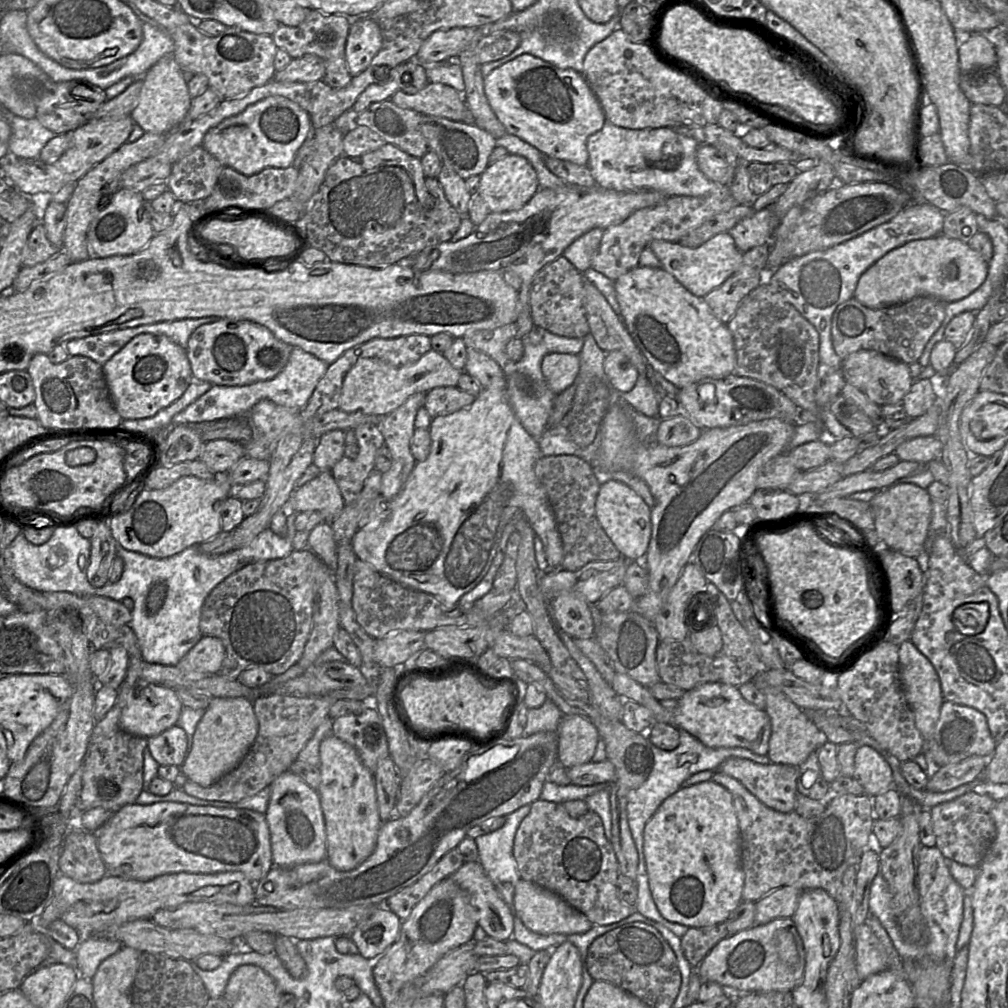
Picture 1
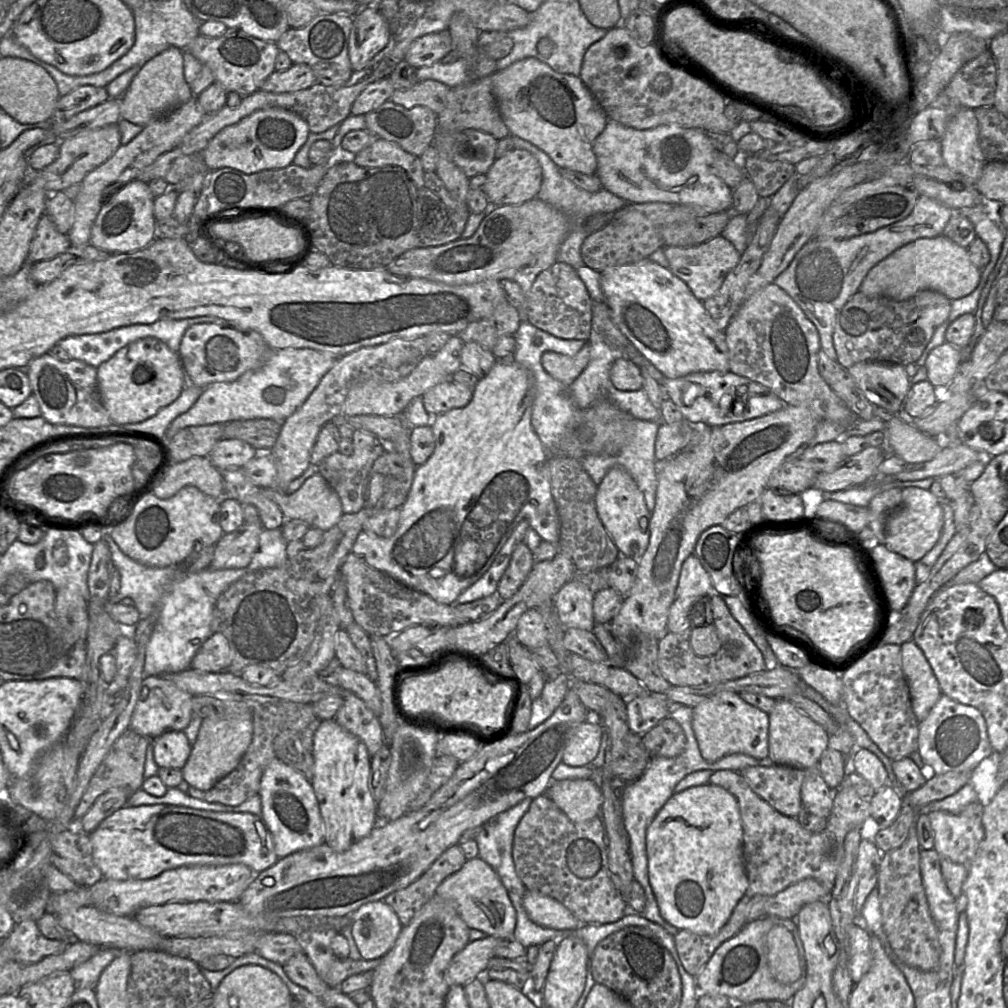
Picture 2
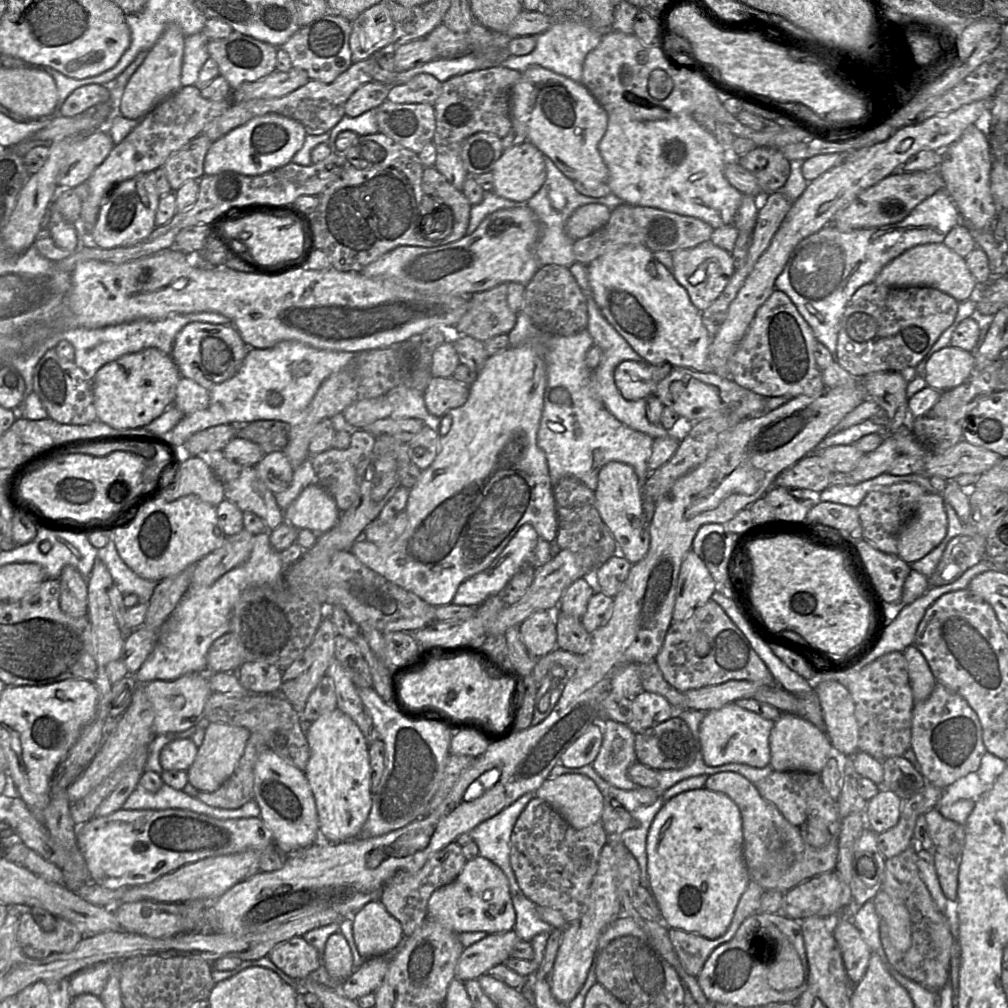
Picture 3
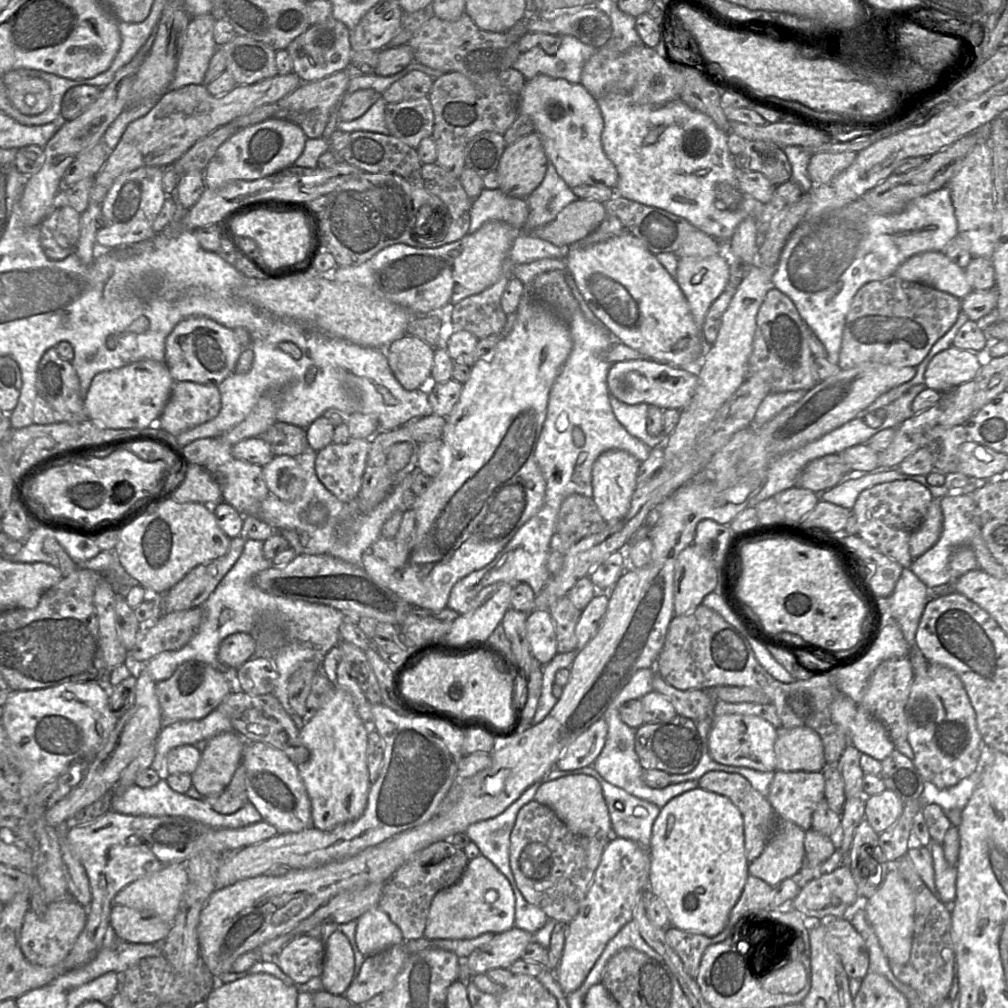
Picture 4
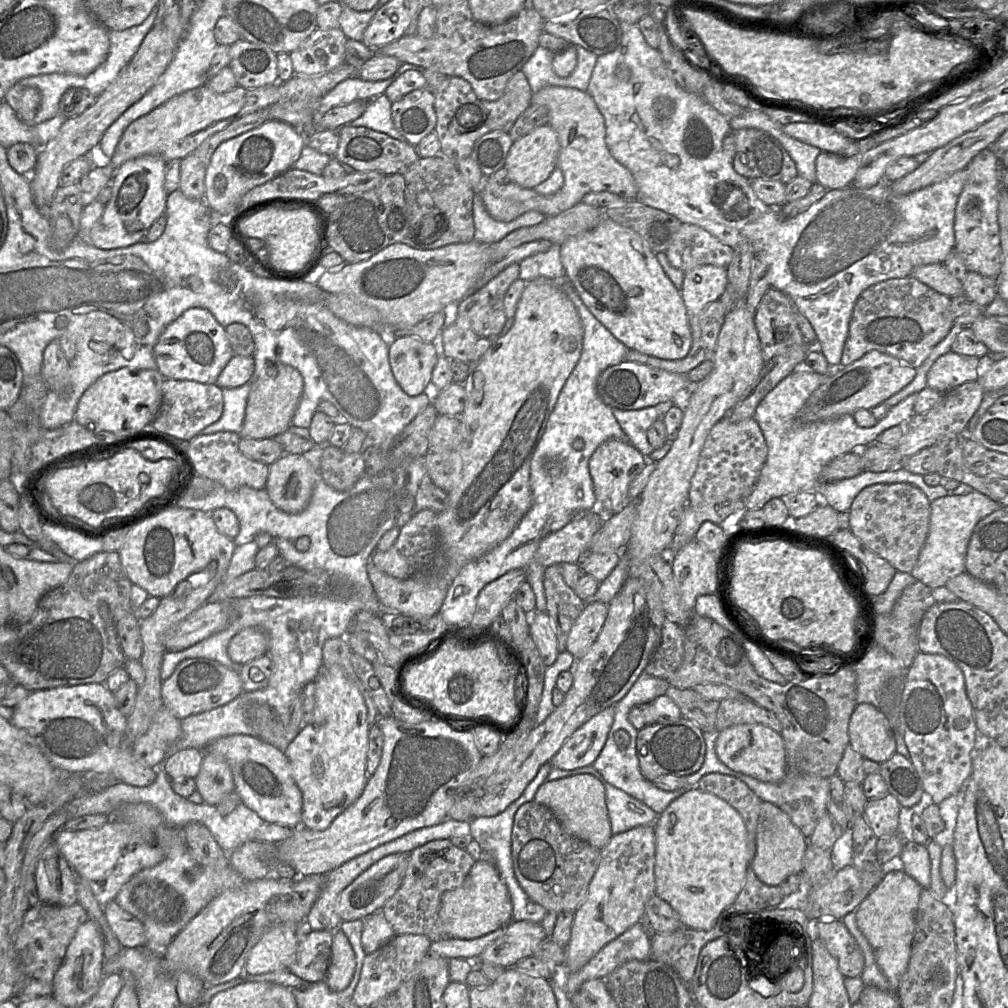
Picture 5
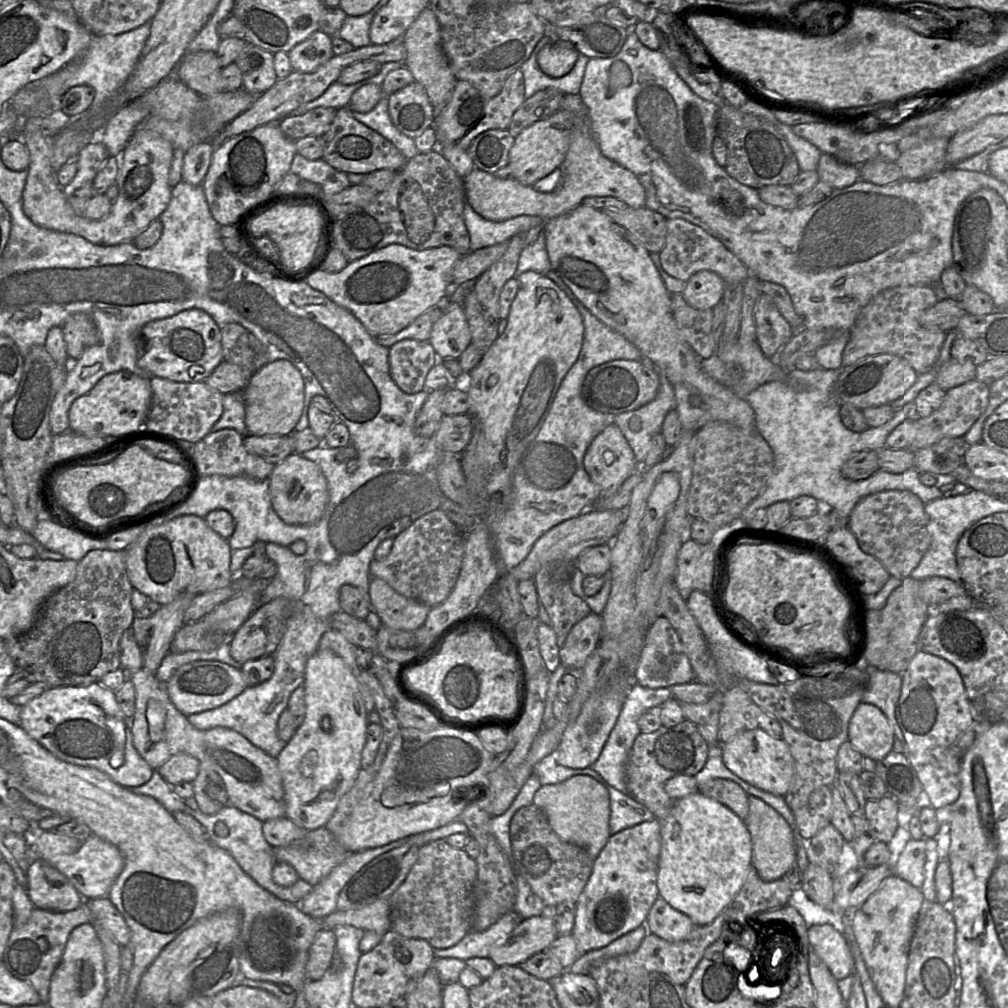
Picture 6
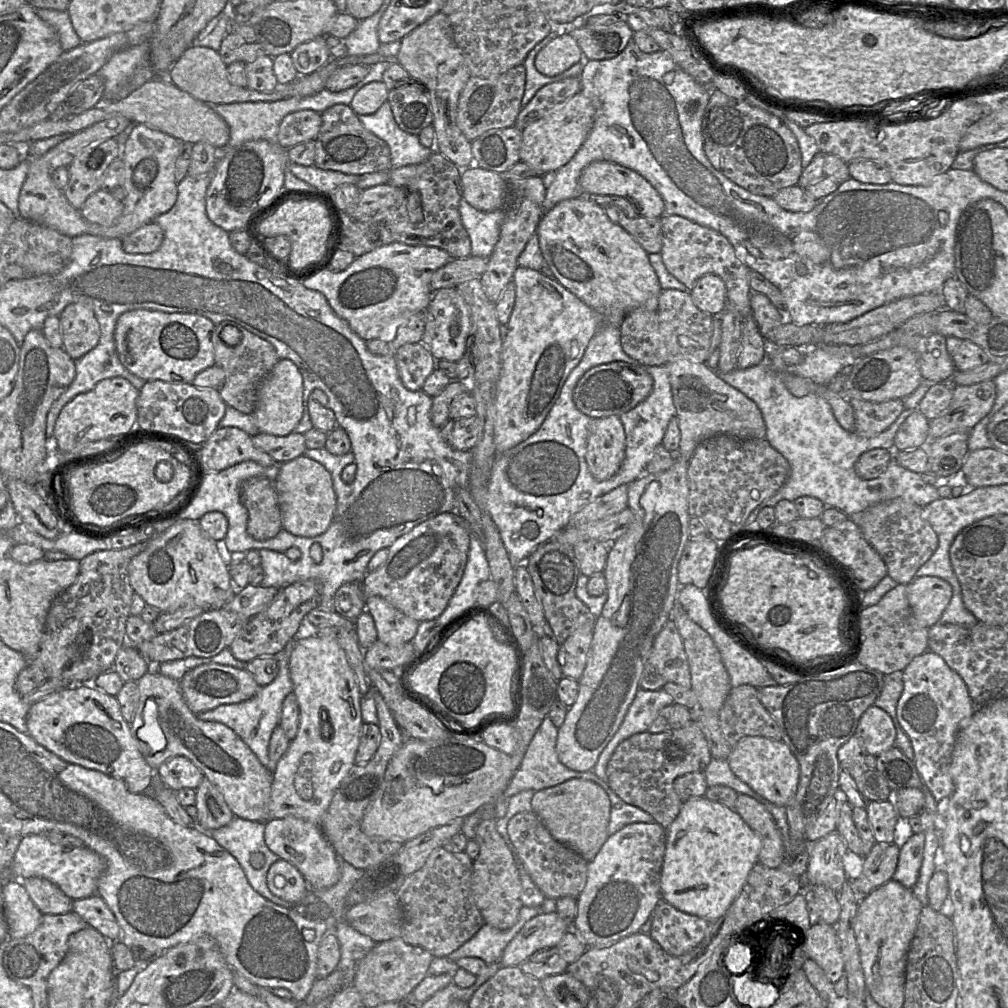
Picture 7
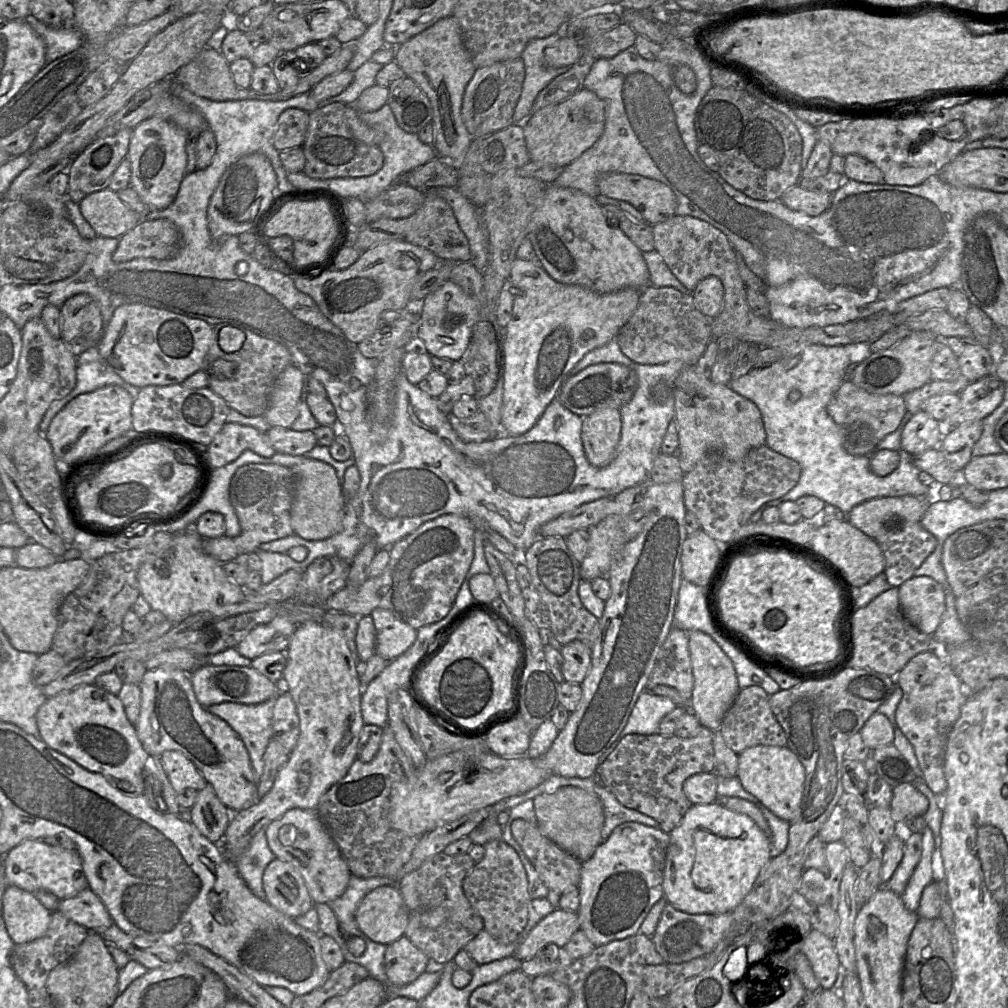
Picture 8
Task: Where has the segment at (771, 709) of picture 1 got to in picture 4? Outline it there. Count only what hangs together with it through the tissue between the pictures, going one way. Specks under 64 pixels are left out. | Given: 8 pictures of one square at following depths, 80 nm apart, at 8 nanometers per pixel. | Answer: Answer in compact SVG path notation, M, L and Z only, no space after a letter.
M809 727L777 728L776 771L820 772L826 765L818 733Z

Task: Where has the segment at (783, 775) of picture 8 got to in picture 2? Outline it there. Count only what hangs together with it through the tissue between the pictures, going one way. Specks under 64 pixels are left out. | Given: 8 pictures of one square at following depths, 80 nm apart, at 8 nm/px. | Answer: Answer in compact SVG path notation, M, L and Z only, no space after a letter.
M722 691L693 707L692 728L702 757L708 762L742 753L764 759L769 753L769 714L745 702L738 693Z

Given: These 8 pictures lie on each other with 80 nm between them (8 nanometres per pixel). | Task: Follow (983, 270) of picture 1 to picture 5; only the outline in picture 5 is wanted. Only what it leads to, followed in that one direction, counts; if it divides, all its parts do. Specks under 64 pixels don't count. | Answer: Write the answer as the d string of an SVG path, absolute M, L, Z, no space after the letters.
M943 263L919 266L911 276L950 298L963 293L963 282L955 278Z

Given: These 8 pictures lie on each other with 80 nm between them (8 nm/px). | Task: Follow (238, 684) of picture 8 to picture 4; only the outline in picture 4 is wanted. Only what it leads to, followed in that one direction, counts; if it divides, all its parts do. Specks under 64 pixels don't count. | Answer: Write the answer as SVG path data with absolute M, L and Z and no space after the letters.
M186 661L179 665L173 675L156 683L155 690L161 708L162 726L176 721L198 720L217 708L234 689L238 689L231 678L200 661Z

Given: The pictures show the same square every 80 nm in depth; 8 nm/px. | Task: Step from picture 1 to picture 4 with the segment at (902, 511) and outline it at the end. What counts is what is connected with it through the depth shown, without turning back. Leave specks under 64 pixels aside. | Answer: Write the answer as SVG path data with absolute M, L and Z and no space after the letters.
M932 499L923 523L910 538L910 554L913 559L927 552L936 544L941 536L943 530L943 513L940 499Z

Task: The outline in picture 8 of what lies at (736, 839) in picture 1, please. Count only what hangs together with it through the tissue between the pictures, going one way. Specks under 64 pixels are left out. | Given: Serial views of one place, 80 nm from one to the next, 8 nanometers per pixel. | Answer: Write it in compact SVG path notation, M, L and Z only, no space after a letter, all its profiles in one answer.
M718 802L692 804L681 822L669 833L670 841L663 874L663 895L667 903L688 914L730 912L751 891L763 866L770 860L771 841L748 816L731 811Z

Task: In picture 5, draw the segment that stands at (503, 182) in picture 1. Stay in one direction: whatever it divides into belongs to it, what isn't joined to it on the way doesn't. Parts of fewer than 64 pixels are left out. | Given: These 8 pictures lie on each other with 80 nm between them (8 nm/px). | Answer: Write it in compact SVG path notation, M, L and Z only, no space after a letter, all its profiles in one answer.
M549 124L515 141L504 165L510 182L534 188L545 181L558 166L559 149L557 134Z

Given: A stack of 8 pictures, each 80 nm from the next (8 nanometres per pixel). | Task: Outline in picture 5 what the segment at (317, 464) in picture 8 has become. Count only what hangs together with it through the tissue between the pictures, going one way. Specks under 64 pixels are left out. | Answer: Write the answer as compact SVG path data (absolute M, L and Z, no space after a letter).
M283 454L269 465L265 489L280 510L296 514L309 504L317 472L302 454Z

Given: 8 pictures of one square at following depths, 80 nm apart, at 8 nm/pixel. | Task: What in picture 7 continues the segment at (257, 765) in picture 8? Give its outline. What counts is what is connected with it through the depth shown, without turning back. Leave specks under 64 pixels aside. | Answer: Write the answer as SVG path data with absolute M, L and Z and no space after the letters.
M305 617L295 638L279 656L279 671L276 678L270 684L262 686L258 693L251 699L239 703L223 704L214 709L203 711L196 714L198 718L205 721L219 722L231 728L251 749L260 763L267 767L269 763L268 747L272 733L279 725L283 701L293 690L289 670L289 658L294 646L294 641L315 636L317 632L318 628L308 622Z

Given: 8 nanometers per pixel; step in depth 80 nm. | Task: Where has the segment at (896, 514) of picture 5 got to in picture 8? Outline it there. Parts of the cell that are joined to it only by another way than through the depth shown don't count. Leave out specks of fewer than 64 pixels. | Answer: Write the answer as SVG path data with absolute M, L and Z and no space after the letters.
M904 522L893 527L893 535L878 543L885 558L884 574L892 587L899 587L937 546L936 537L920 522Z

